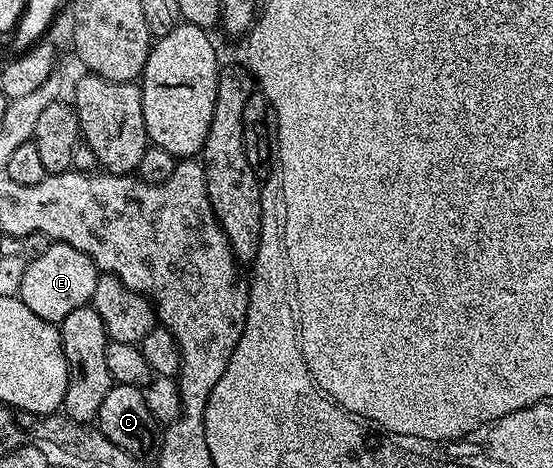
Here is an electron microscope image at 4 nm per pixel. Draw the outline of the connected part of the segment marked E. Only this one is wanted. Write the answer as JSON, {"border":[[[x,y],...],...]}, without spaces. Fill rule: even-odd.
{"border":[[[50,243],[43,255],[32,258],[27,265],[21,273],[19,296],[45,321],[59,323],[71,311],[86,308],[92,302],[99,270],[83,251],[75,251],[75,247],[64,243]]]}

